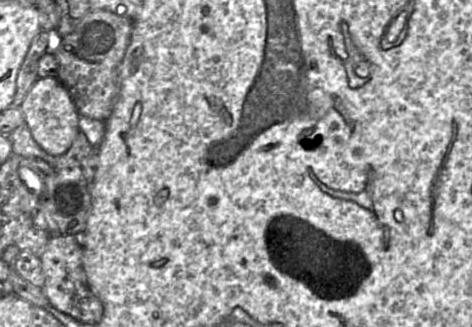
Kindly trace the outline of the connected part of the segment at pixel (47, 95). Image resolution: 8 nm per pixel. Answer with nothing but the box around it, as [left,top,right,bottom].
[19,77,80,155]

